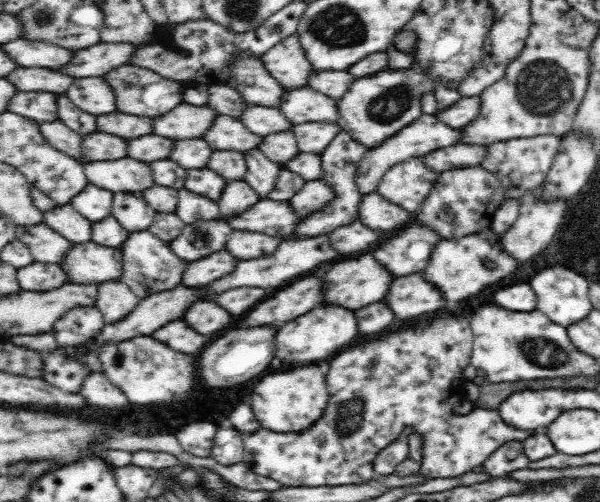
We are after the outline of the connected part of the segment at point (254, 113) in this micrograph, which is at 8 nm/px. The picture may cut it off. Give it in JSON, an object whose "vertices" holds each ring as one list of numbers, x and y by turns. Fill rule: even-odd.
{"vertices":[[248,105,245,106,243,114,238,119,250,133,256,134,261,138,268,136,268,134,293,130,293,125,280,112,279,108]]}

